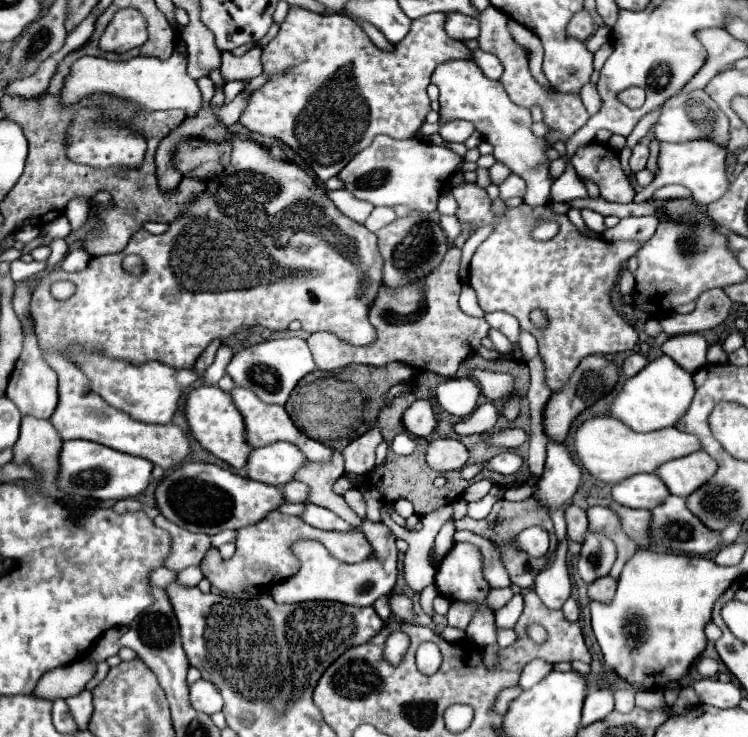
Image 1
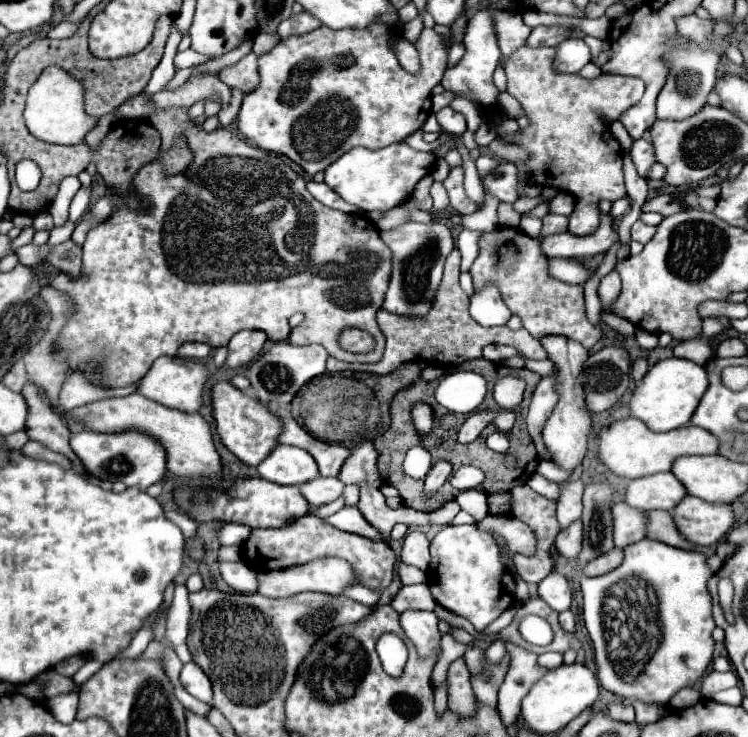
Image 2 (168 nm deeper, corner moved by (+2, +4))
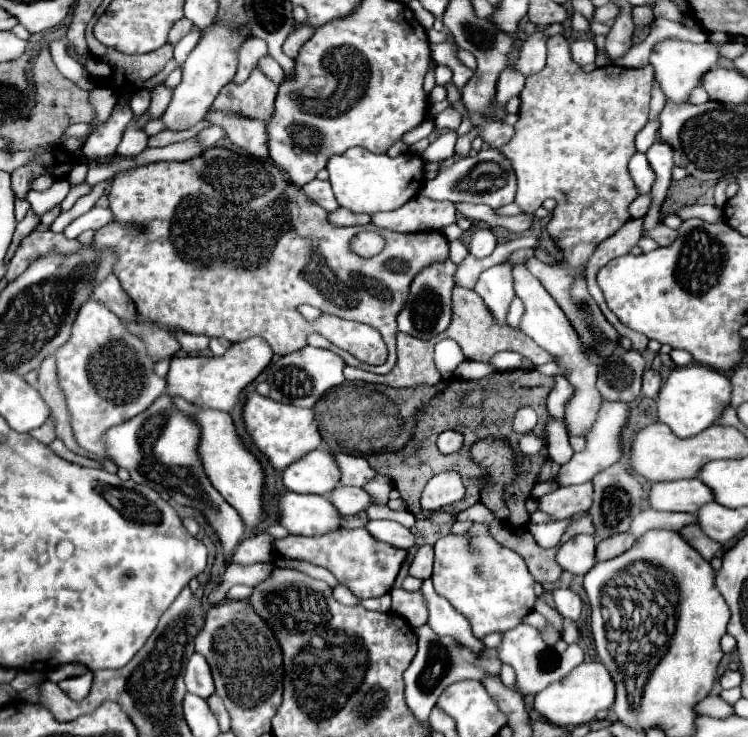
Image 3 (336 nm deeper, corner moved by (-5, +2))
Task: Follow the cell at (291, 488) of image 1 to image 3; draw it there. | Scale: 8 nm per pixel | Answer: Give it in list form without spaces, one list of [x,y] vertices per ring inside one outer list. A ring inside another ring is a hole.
[[[337,486],[327,498],[339,508],[343,516],[357,516],[373,504],[371,494],[367,494],[363,488],[351,488],[351,486]]]

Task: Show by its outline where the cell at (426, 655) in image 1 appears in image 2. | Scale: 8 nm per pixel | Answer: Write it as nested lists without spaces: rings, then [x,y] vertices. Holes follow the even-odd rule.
[[[444,682],[434,693],[435,708],[438,714],[443,714],[447,708],[448,691],[447,684]]]

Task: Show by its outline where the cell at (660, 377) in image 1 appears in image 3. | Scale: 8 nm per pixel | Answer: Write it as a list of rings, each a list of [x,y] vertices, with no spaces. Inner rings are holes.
[[[689,364],[687,368],[675,368],[669,378],[665,380],[659,396],[657,396],[657,414],[659,422],[667,424],[673,434],[679,438],[689,438],[705,428],[713,426],[725,408],[731,404],[731,382],[721,372],[701,366],[701,364]]]

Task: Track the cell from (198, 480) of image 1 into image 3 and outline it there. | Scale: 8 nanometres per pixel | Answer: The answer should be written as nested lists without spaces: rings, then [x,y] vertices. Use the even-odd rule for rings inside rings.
[[[283,492],[277,498],[277,506],[281,510],[281,524],[291,534],[315,536],[341,528],[341,514],[325,496]]]

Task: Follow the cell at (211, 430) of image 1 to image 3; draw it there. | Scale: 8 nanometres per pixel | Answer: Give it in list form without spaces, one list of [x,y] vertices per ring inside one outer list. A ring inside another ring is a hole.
[[[251,392],[247,396],[245,408],[243,408],[243,418],[245,418],[247,430],[253,438],[253,442],[271,460],[271,464],[277,470],[283,470],[285,466],[297,462],[301,456],[309,454],[311,450],[317,450],[323,442],[319,428],[315,424],[313,410],[295,408],[289,404],[279,404],[279,402],[273,402],[271,398],[257,394],[257,392]]]

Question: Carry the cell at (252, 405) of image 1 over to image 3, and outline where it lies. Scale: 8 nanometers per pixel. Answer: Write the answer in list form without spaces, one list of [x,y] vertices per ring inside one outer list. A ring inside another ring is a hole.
[[[333,452],[335,460],[341,468],[341,484],[343,486],[365,486],[365,482],[375,478],[375,470],[369,466],[365,456],[349,456],[341,452]]]

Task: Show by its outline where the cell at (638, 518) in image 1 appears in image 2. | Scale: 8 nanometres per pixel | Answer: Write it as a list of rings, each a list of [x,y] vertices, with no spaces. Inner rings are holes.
[[[652,510],[646,514],[646,538],[650,540],[658,540],[658,542],[664,542],[668,546],[674,546],[674,548],[684,548],[684,550],[690,550],[692,546],[682,540],[682,536],[678,534],[674,522],[672,522],[672,516],[666,512],[666,510]]]

